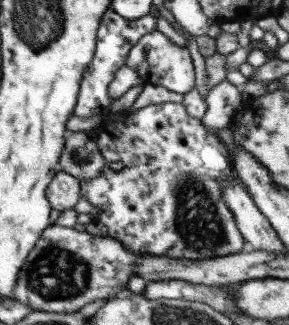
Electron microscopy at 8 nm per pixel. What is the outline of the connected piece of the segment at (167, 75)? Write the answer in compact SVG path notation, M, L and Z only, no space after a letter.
M157 28L151 33L145 34L130 49L126 64L132 67L142 78L142 83L151 85L162 85L165 89L175 93L189 93L196 84L196 71L192 60L193 54L185 46L180 46L167 39Z

